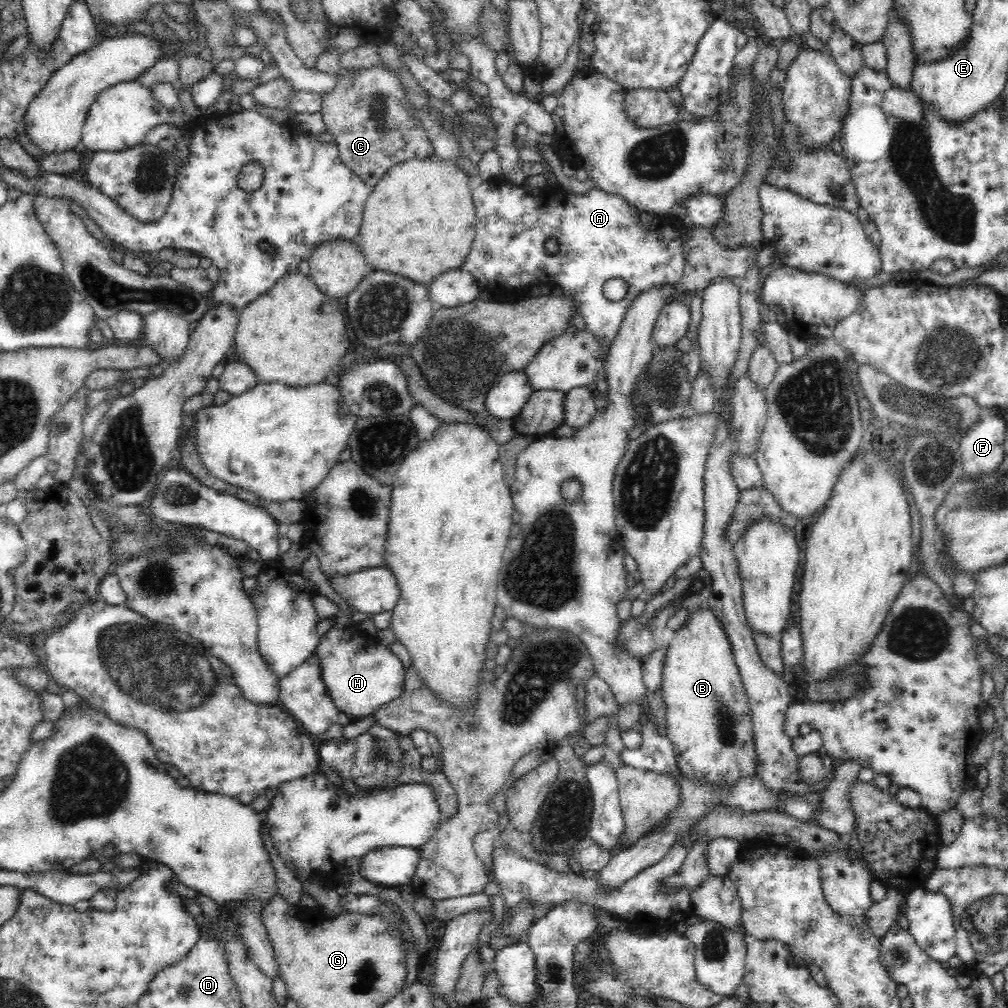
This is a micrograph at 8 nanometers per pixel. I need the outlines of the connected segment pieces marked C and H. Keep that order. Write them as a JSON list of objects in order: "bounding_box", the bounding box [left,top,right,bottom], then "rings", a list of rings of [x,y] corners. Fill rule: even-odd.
[{"bounding_box":[320,64,433,189],"rings":[[[375,64],[368,68],[359,69],[351,77],[337,76],[332,92],[322,97],[320,114],[326,126],[326,131],[333,136],[333,142],[339,147],[339,156],[351,171],[362,178],[368,189],[374,189],[377,183],[387,175],[390,169],[397,164],[412,159],[431,159],[433,156],[432,144],[419,118],[410,116],[404,106],[404,92],[398,78]]]},{"bounding_box":[315,629,405,721],"rings":[[[329,629],[319,639],[315,652],[323,658],[324,685],[336,708],[350,720],[357,721],[401,696],[405,688],[405,672],[400,658],[388,646],[373,640],[372,635],[365,638],[362,634],[356,635],[354,646],[354,634],[348,634],[348,629]],[[364,642],[372,642],[372,650],[364,648]]]}]

